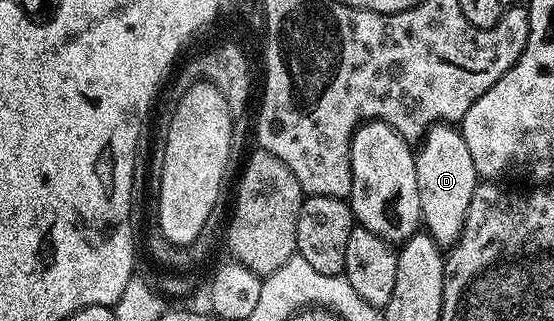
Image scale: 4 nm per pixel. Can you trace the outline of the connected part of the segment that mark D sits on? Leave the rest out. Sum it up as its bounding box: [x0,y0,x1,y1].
[414,122,477,250]

